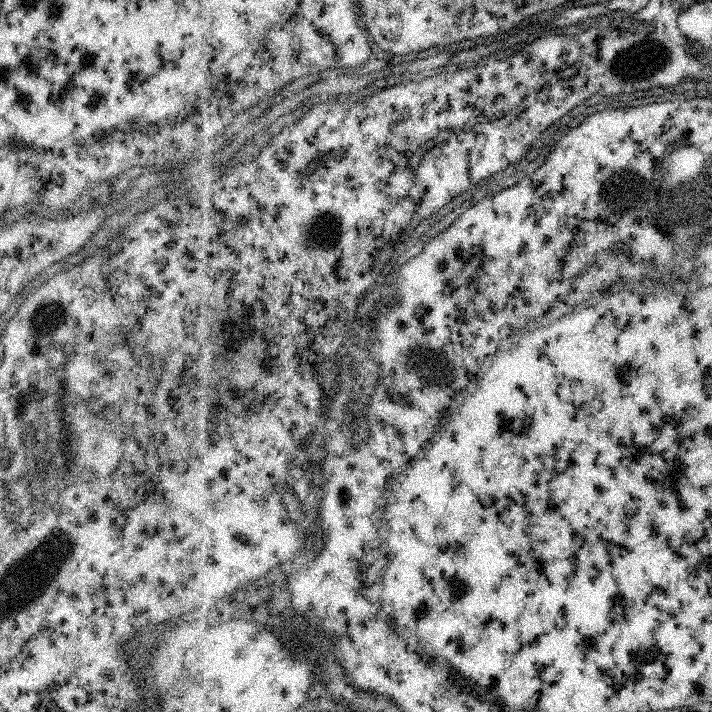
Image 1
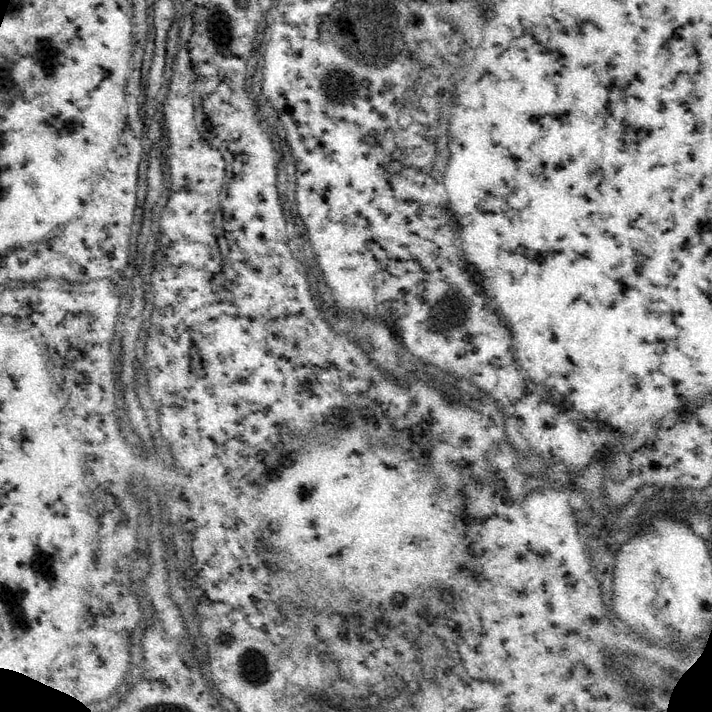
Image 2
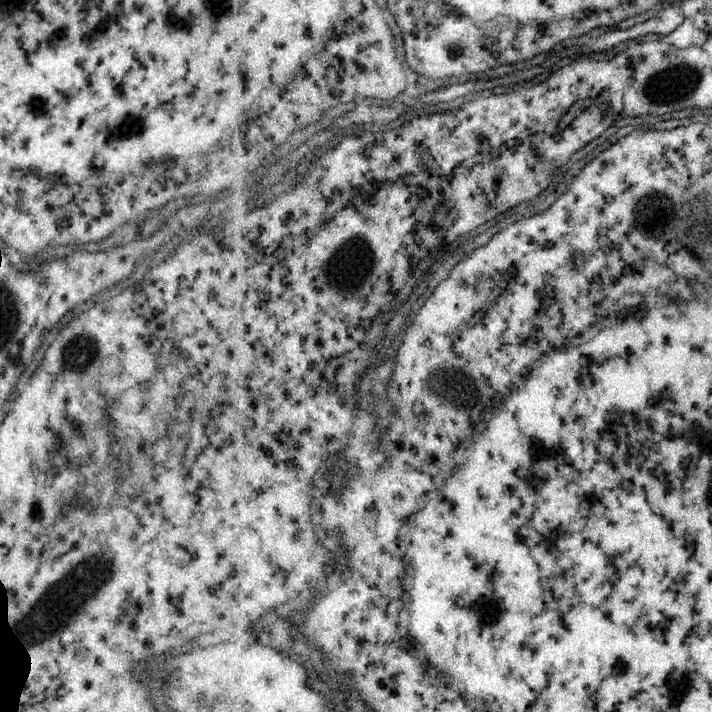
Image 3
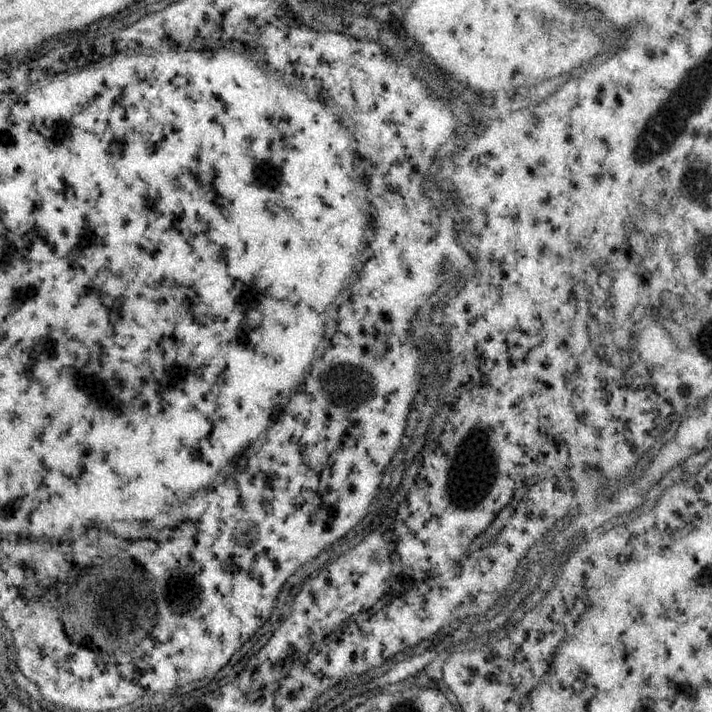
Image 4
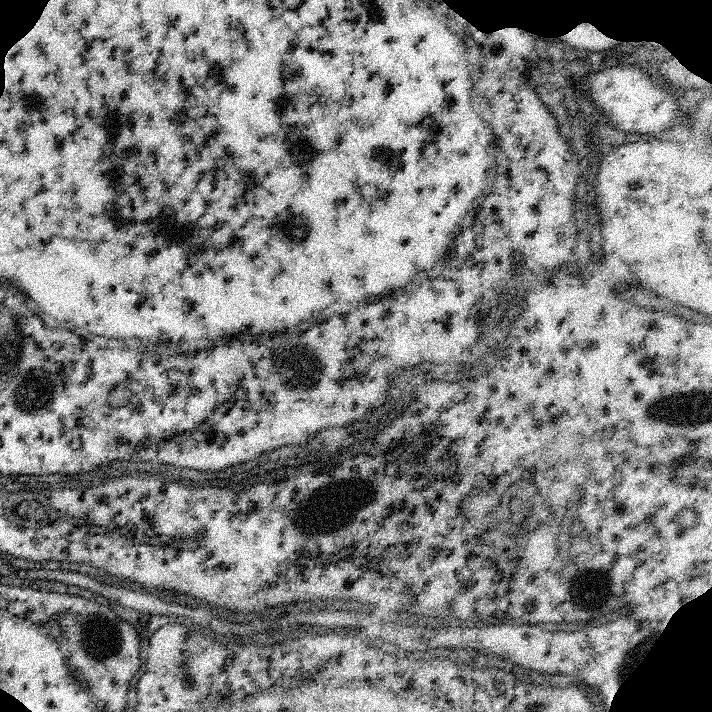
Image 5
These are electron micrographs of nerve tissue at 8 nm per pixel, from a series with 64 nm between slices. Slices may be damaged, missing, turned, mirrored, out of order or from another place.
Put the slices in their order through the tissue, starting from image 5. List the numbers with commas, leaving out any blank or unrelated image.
5, 4, 3, 1, 2

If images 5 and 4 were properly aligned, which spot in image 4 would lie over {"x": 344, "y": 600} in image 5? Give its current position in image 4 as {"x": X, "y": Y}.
{"x": 551, "y": 517}

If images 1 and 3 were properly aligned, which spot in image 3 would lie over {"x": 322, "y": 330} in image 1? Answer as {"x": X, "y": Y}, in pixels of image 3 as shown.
{"x": 357, "y": 356}

